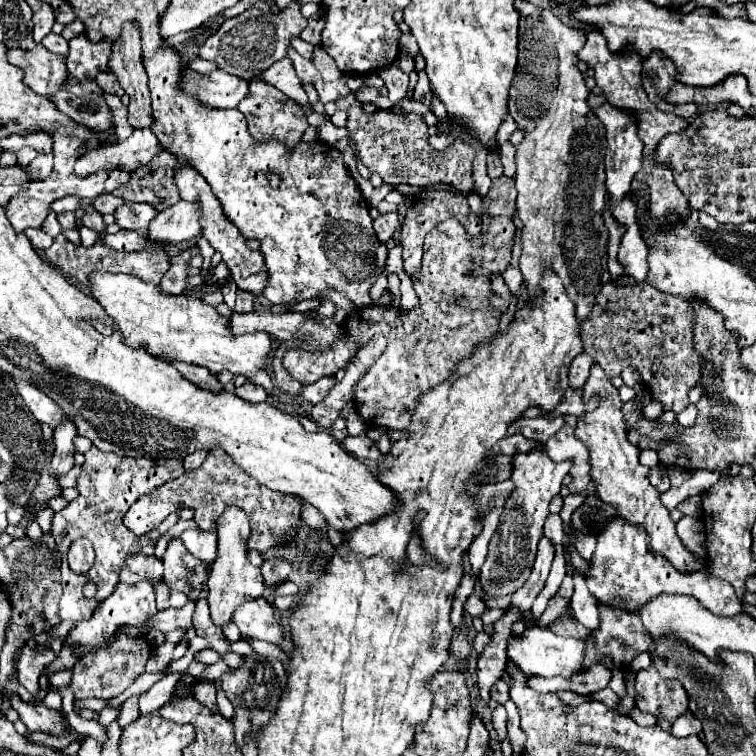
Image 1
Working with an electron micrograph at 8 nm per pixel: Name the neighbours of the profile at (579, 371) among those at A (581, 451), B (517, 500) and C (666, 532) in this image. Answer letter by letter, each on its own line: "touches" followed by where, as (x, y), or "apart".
A: apart
B: apart
C: touches (589, 375)

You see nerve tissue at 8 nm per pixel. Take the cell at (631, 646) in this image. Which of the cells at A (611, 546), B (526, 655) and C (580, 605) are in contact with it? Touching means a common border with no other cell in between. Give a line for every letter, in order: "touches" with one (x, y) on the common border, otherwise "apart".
A: touches (627, 611)
B: touches (583, 655)
C: touches (598, 618)

